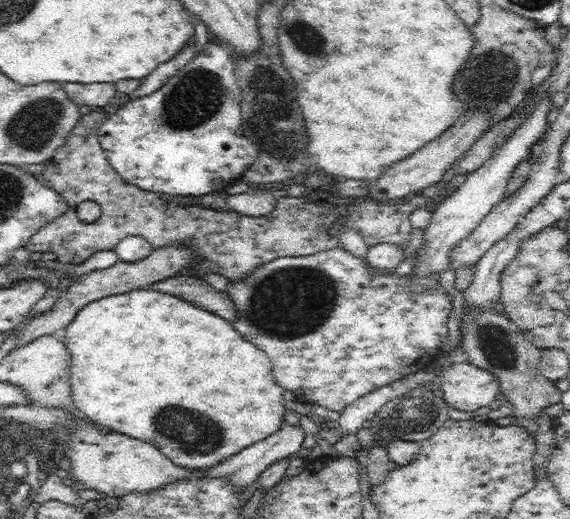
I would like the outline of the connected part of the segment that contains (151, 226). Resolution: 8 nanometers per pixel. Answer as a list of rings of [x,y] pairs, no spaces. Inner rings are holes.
[[[93,114],[82,116],[71,134],[67,136],[65,144],[60,146],[49,162],[45,163],[43,174],[35,176],[37,181],[57,191],[67,201],[67,212],[59,215],[55,220],[42,226],[26,244],[29,252],[55,252],[57,261],[61,263],[81,264],[98,250],[114,250],[115,245],[126,236],[143,237],[153,249],[169,245],[183,245],[193,249],[193,258],[201,256],[201,261],[195,267],[196,276],[202,277],[208,272],[222,274],[230,283],[244,279],[251,271],[262,267],[282,256],[309,256],[330,248],[340,246],[340,232],[343,228],[357,229],[363,235],[363,241],[369,247],[381,243],[393,243],[405,249],[411,238],[413,227],[410,214],[419,208],[425,208],[427,197],[413,194],[393,202],[378,202],[370,197],[338,197],[336,193],[317,190],[311,191],[304,197],[279,197],[275,208],[266,216],[258,217],[241,214],[235,211],[217,211],[209,206],[193,205],[181,207],[176,203],[163,200],[161,193],[144,191],[128,184],[109,164],[107,155],[101,150],[97,128],[99,122],[93,120]],[[84,200],[94,200],[100,205],[101,214],[91,223],[81,221],[77,217],[76,208]]]

